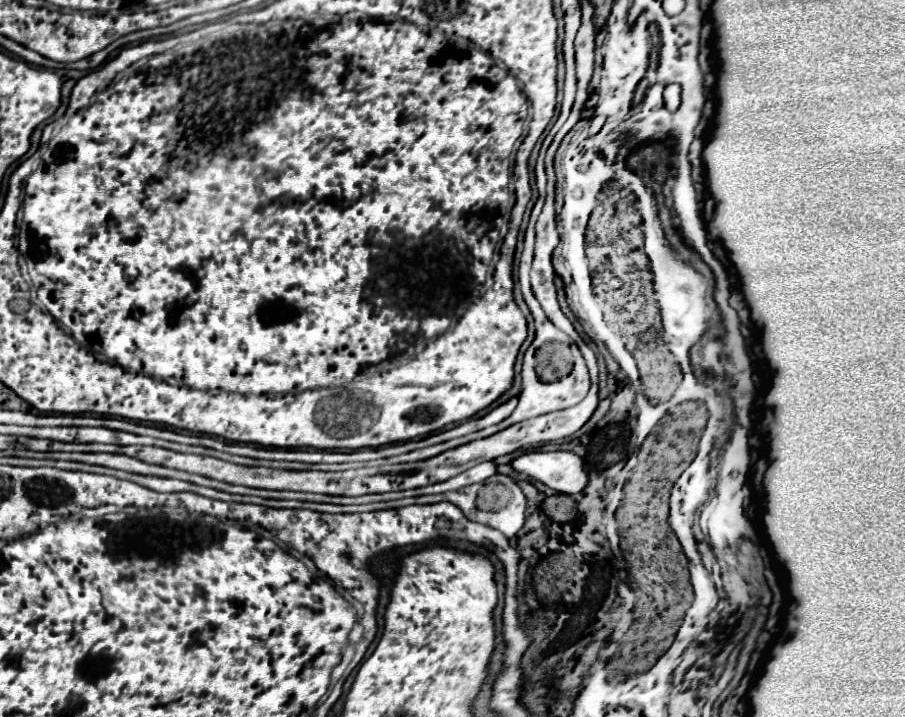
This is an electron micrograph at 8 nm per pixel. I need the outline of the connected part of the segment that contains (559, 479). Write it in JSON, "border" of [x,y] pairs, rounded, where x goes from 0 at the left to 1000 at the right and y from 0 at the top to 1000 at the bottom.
{"border":[[[632,629],[579,632],[566,643],[566,651],[625,690],[636,690],[650,676],[645,643]]]}

